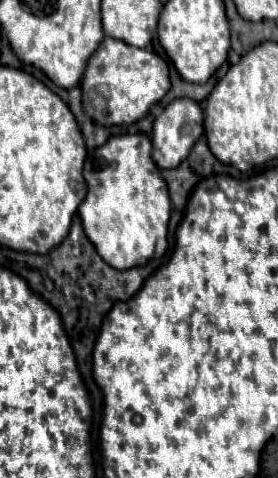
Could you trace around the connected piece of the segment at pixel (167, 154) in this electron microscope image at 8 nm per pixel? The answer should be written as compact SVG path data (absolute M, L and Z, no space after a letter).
M176 99L172 101L160 117L156 117L154 121L154 129L152 129L152 157L154 163L160 169L174 169L178 167L190 153L192 145L202 137L202 121L204 121L204 113L202 107L192 101L192 99Z

